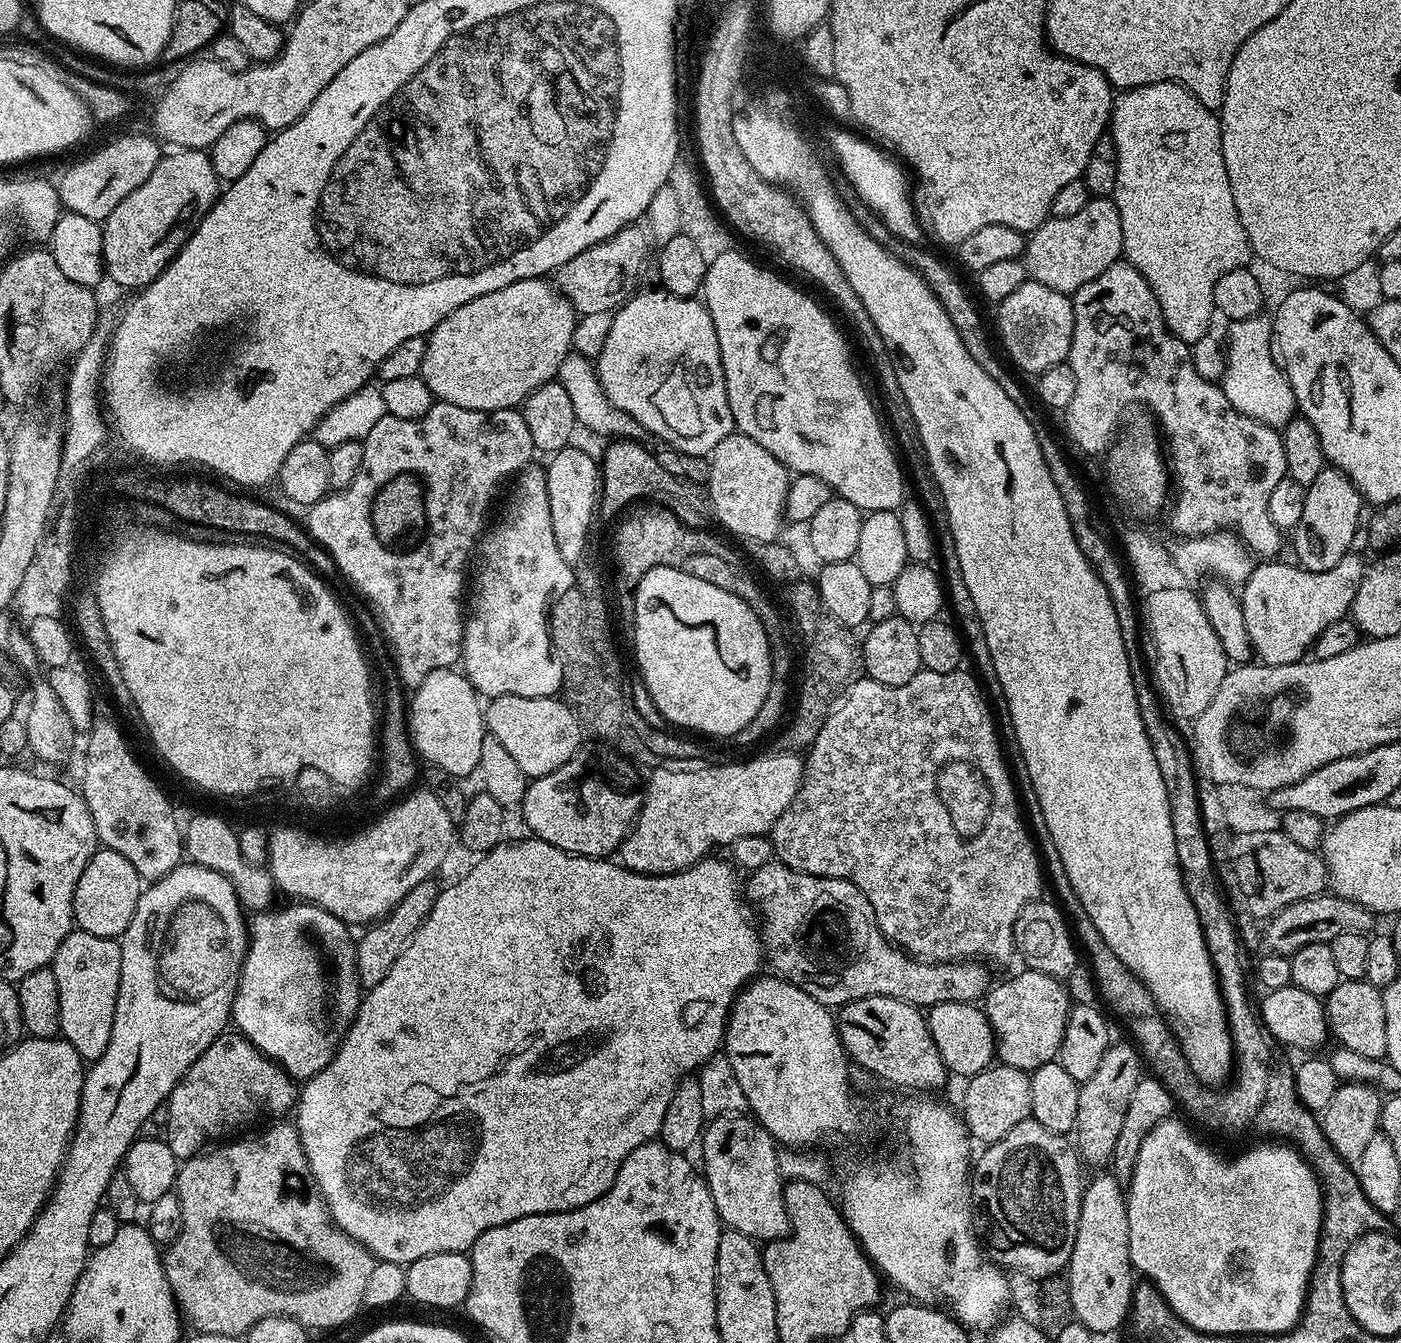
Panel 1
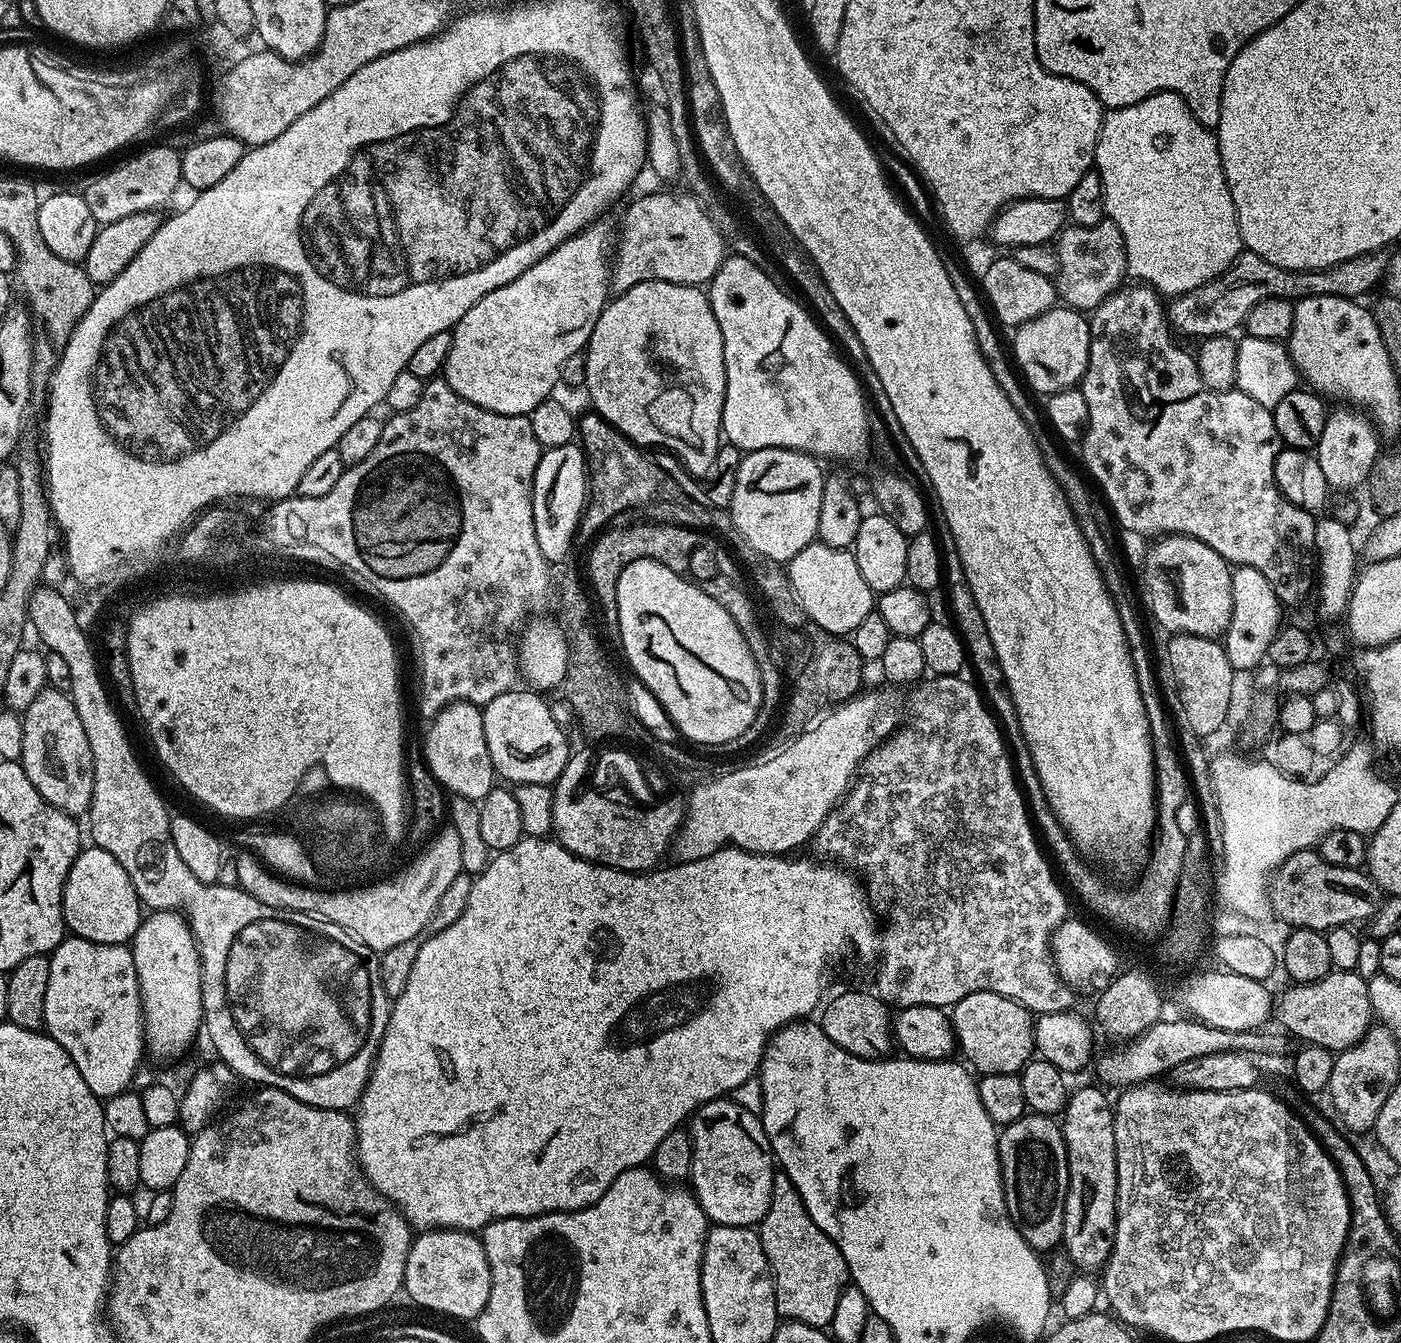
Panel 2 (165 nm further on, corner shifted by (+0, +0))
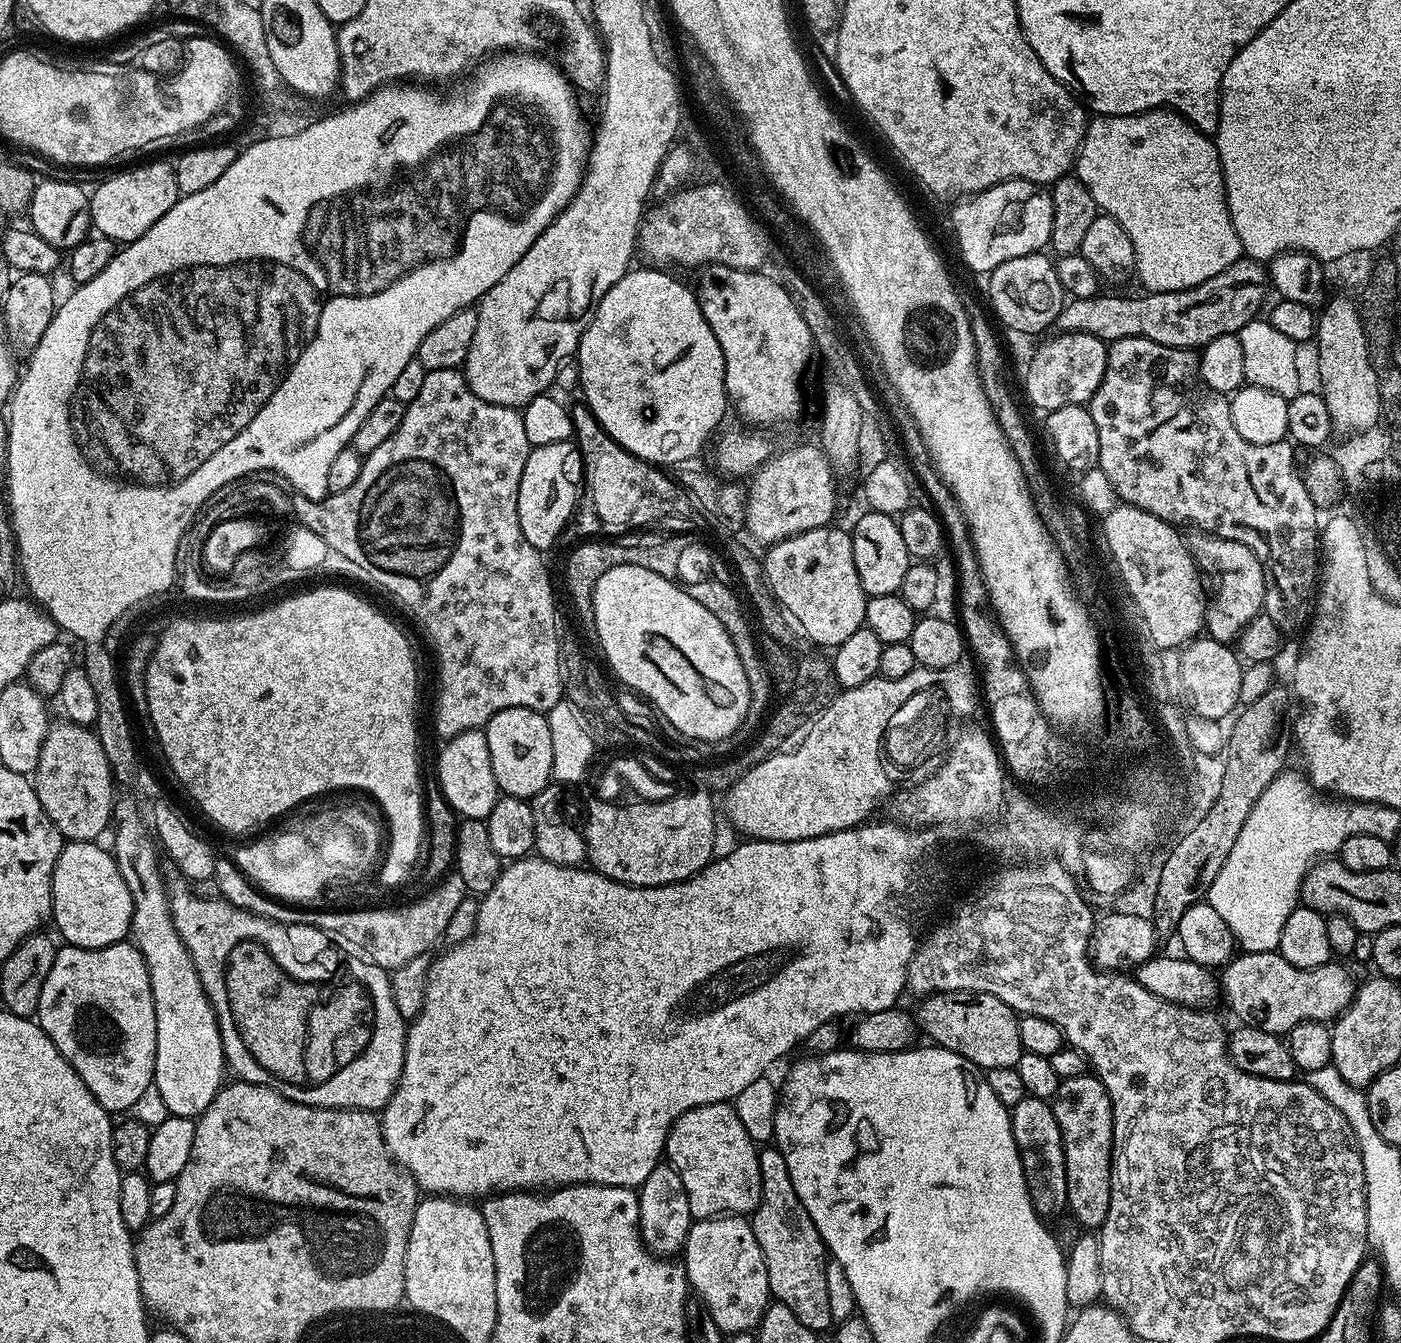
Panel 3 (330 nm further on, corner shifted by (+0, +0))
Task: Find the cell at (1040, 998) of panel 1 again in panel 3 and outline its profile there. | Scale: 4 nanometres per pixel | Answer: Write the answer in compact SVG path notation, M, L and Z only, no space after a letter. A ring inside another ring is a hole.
M934 992L931 996L925 996L919 1001L916 1012L914 1011L914 1023L921 1033L929 1036L931 1043L937 1048L945 1048L962 1058L966 1058L971 1064L981 1070L1006 1066L1015 1068L1020 1053L1020 1035L1018 1034L1018 1016L1013 1012L1002 998L994 998L994 994L982 994L981 992Z

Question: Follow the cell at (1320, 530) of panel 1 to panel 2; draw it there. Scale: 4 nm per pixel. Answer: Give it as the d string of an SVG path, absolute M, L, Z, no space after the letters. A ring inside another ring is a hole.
M1340 408L1337 412L1334 410L1328 412L1326 426L1322 426L1320 441L1317 442L1314 455L1316 455L1316 464L1319 475L1326 478L1329 489L1344 492L1347 488L1356 488L1367 481L1370 470L1374 466L1376 457L1382 451L1380 445L1381 437L1378 435L1378 429L1371 419L1363 411L1347 412Z

